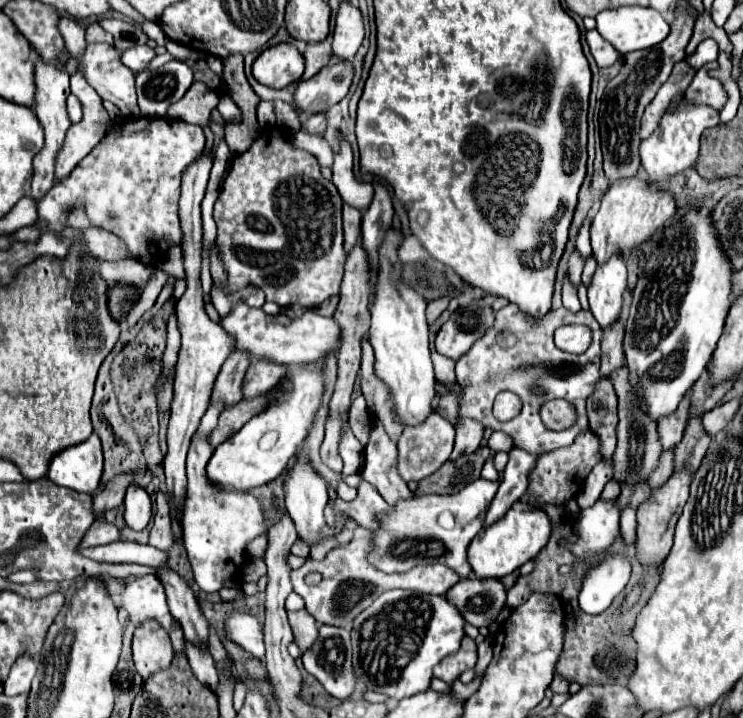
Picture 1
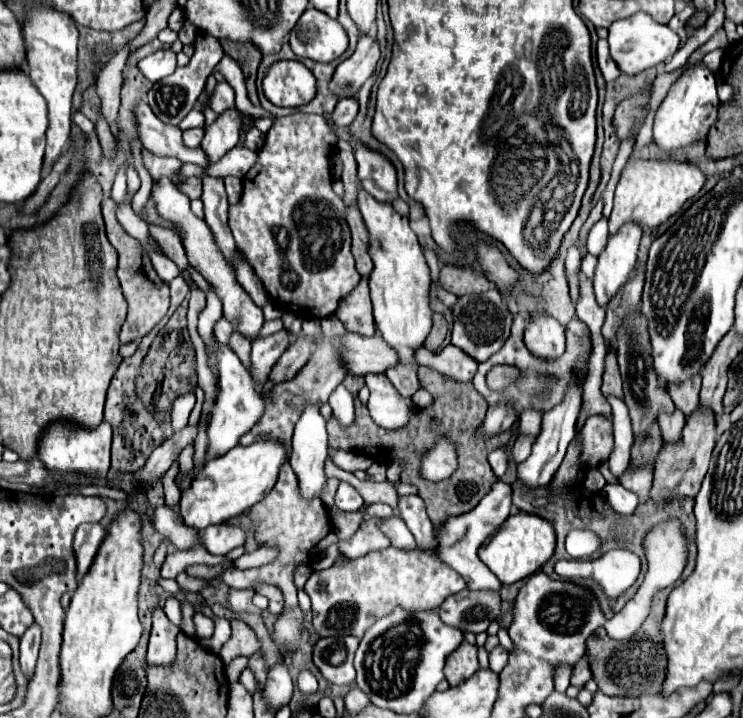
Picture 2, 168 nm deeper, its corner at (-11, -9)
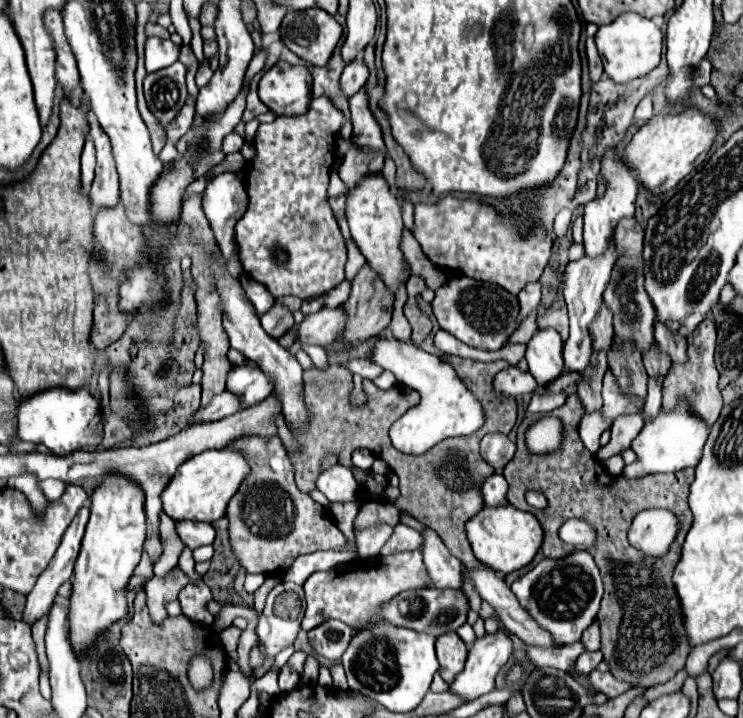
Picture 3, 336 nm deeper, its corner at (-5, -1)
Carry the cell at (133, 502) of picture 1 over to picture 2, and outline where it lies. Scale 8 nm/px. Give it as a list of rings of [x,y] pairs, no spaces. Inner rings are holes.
[[[156,506],[152,512],[154,512],[150,518],[152,528],[166,536],[178,550],[186,550],[192,548],[194,544],[200,544],[198,530],[188,528],[174,510],[170,510],[168,506]]]

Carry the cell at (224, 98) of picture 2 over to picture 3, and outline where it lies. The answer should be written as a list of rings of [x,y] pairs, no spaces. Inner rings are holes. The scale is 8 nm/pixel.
[[[204,58],[204,62],[200,64],[200,68],[198,68],[198,72],[196,72],[196,84],[198,84],[198,88],[202,88],[202,86],[206,86],[208,82],[210,82],[210,78],[212,78],[212,68],[210,68],[210,64],[208,64],[208,58]]]

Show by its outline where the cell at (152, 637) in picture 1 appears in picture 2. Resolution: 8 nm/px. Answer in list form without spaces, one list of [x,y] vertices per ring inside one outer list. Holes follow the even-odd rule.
[[[154,610],[152,632],[146,662],[154,666],[170,666],[176,660],[176,634],[180,630],[166,618],[164,610]]]

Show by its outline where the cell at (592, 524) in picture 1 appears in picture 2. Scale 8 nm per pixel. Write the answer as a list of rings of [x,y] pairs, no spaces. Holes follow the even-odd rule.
[[[606,484],[604,496],[606,496],[606,502],[610,504],[610,508],[622,516],[630,516],[638,506],[638,496],[620,484],[616,484],[616,486]]]

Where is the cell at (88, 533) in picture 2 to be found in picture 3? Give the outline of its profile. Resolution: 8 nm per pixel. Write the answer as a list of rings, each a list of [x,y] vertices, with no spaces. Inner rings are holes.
[[[82,506],[78,510],[78,516],[74,516],[72,524],[68,526],[68,530],[62,536],[62,544],[56,550],[54,560],[50,560],[48,568],[40,574],[36,586],[28,594],[28,602],[26,602],[26,610],[24,610],[24,620],[28,624],[42,618],[50,610],[50,604],[54,602],[58,588],[72,576],[74,562],[80,552],[84,528],[88,524],[88,514],[90,514],[88,506]]]

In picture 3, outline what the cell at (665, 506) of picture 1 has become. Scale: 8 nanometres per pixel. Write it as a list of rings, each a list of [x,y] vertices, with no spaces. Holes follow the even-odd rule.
[[[706,318],[702,320],[696,330],[688,336],[688,350],[686,356],[688,360],[678,364],[674,362],[664,378],[664,386],[662,386],[662,406],[664,408],[672,408],[678,400],[678,396],[686,396],[694,408],[694,412],[698,416],[702,416],[710,426],[714,424],[714,420],[720,416],[722,410],[722,396],[720,396],[720,388],[718,388],[718,370],[714,364],[714,346],[716,346],[716,324],[714,320]]]

